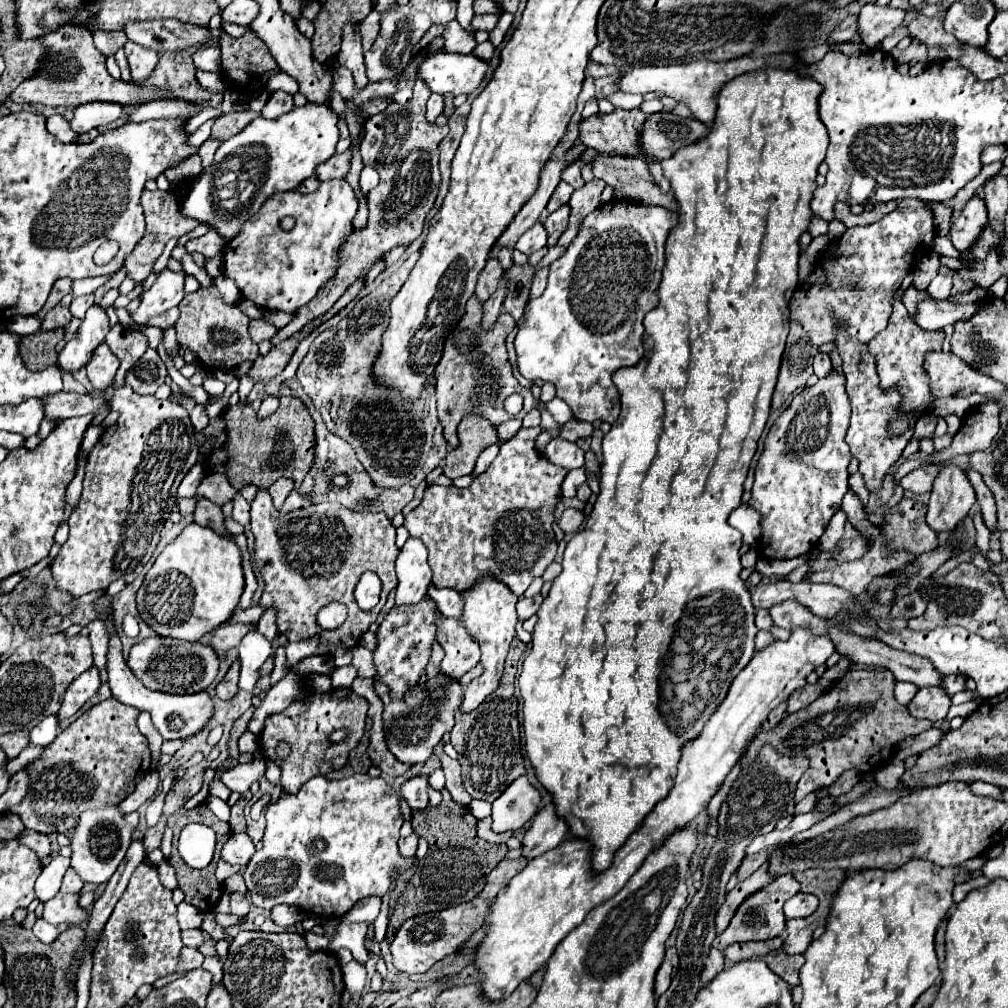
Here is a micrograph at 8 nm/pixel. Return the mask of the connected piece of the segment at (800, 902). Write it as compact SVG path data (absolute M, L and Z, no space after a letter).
M799 892L799 894L795 894L795 898L789 898L785 902L783 910L785 910L787 918L805 918L817 910L817 896Z

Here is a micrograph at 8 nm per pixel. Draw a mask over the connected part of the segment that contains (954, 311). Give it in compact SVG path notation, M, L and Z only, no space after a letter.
M925 300L917 308L915 322L923 330L943 330L959 320L971 318L979 310L979 304L951 304L947 300Z

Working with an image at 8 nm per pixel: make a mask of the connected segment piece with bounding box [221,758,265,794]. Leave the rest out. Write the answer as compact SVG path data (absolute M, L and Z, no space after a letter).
M255 758L255 760L249 762L249 764L239 764L239 766L235 766L233 770L225 772L225 774L221 776L221 780L225 782L225 786L227 786L229 790L243 794L243 792L247 792L249 786L251 786L253 782L257 782L261 776L265 776L265 762Z

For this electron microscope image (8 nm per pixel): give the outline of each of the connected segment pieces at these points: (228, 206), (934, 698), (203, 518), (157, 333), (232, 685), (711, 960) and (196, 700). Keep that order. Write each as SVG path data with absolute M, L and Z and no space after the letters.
M311 102L295 106L275 120L255 118L239 134L219 146L213 164L183 200L183 214L199 222L209 222L223 240L231 240L239 234L241 224L251 218L271 194L295 190L321 162L335 154L335 144L341 138L337 122L339 114L331 106Z
M923 686L907 704L907 710L915 718L927 718L931 722L937 722L947 716L949 706L951 706L951 696L943 688Z
M197 496L197 506L193 512L193 520L201 526L211 526L215 532L225 532L223 526L223 512L217 504L213 504L211 500Z
M133 324L133 326L127 326L127 328L131 328L131 330L141 330L143 334L147 334L149 346L155 348L155 350L157 350L157 346L161 344L161 338L163 338L163 330L161 330L161 328L137 328L135 324Z
M237 660L237 662L233 662L233 666L229 668L229 672L225 674L225 678L217 684L217 688L215 688L215 692L217 692L217 696L221 698L221 700L229 700L229 698L233 698L235 694L237 694L237 682L239 682L239 670L241 670L241 662Z
M713 948L713 950L709 952L709 956L705 958L705 966L703 966L703 972L701 972L701 982L703 982L703 984L711 982L723 968L725 968L723 952L719 952L719 950Z
M103 594L95 600L95 612L101 616L107 634L109 634L109 654L107 654L107 674L109 674L109 686L113 696L129 706L135 706L139 710L147 710L153 718L153 726L155 730L163 736L163 740L173 740L173 738L189 738L197 732L203 730L203 726L207 724L207 720L213 714L213 702L209 698L207 692L199 692L199 694L163 694L163 692L153 692L149 688L145 688L129 670L129 666L125 664L123 658L123 644L119 638L119 632L115 628L115 612L113 612L113 596Z

